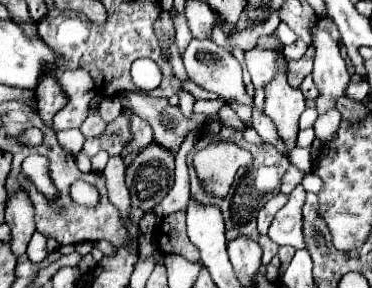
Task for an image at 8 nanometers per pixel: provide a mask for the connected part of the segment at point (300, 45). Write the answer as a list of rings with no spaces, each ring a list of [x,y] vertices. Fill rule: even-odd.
[[[297,40],[295,44],[289,44],[289,46],[285,46],[285,48],[283,48],[285,56],[287,56],[287,59],[291,61],[301,58],[301,56],[305,54],[305,50],[307,50],[307,44],[305,44],[305,42],[301,42],[301,40]]]

